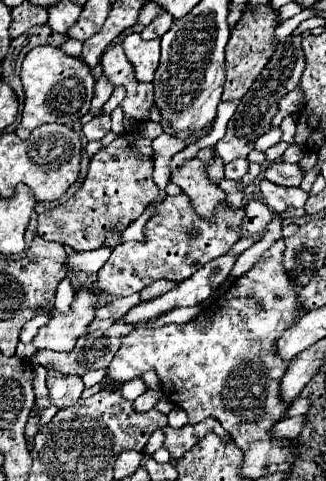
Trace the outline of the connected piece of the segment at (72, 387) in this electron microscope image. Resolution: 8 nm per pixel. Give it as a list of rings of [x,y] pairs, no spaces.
[[[47,368],[47,390],[49,398],[57,408],[67,408],[75,404],[81,398],[83,392],[83,380],[81,376],[61,376],[61,372],[53,372],[53,368]]]

